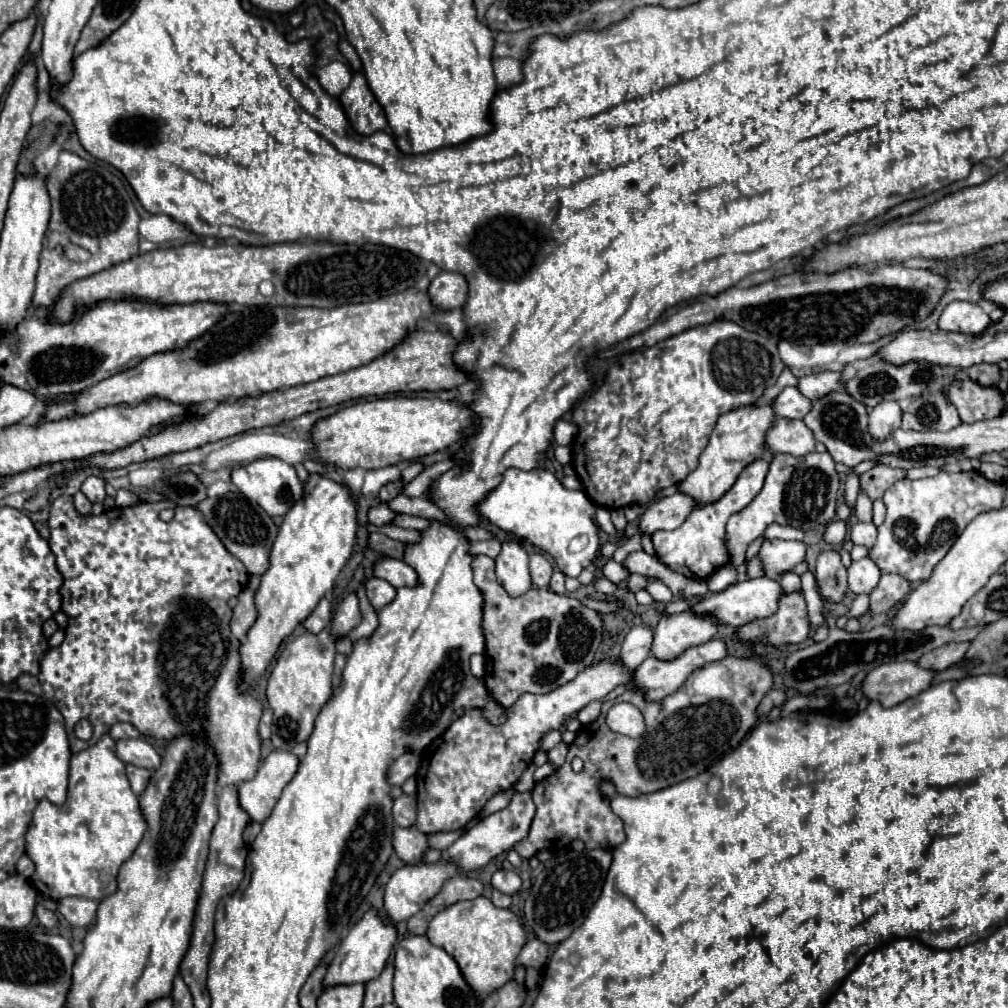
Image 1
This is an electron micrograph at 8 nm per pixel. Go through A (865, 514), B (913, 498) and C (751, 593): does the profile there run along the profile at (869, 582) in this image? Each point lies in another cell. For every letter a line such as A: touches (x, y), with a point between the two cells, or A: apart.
A: apart
B: touches (876, 564)
C: apart

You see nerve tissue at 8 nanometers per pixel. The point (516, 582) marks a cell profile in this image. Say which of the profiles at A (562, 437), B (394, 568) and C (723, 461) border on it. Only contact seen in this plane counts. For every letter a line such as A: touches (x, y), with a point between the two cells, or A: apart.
A: apart
B: apart
C: apart

